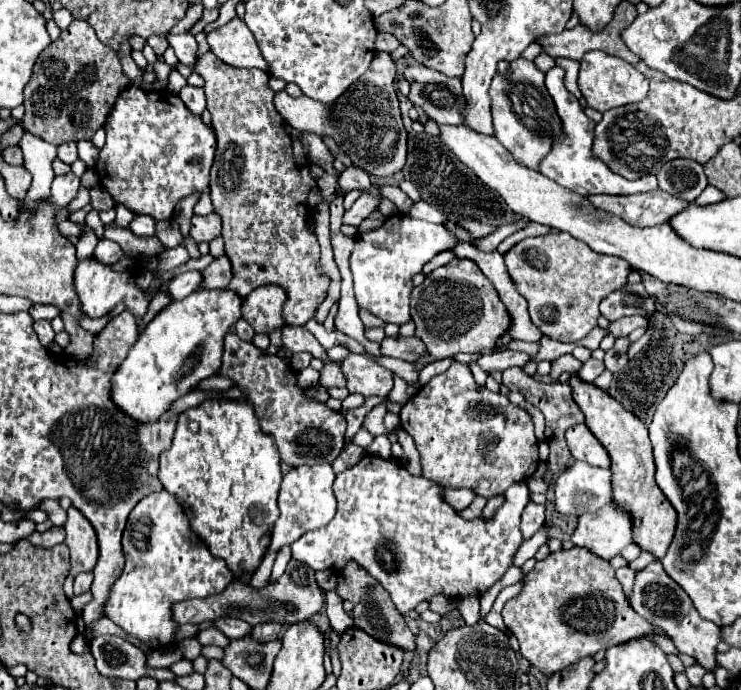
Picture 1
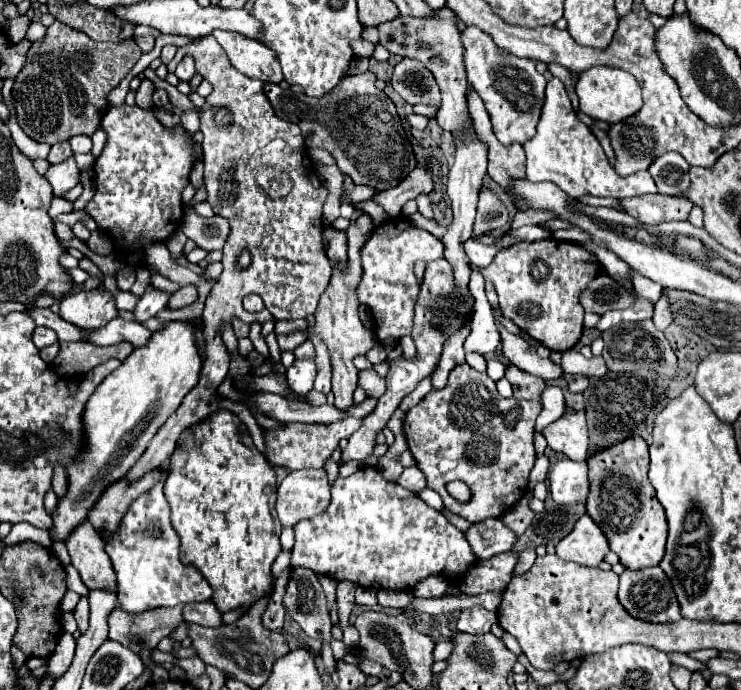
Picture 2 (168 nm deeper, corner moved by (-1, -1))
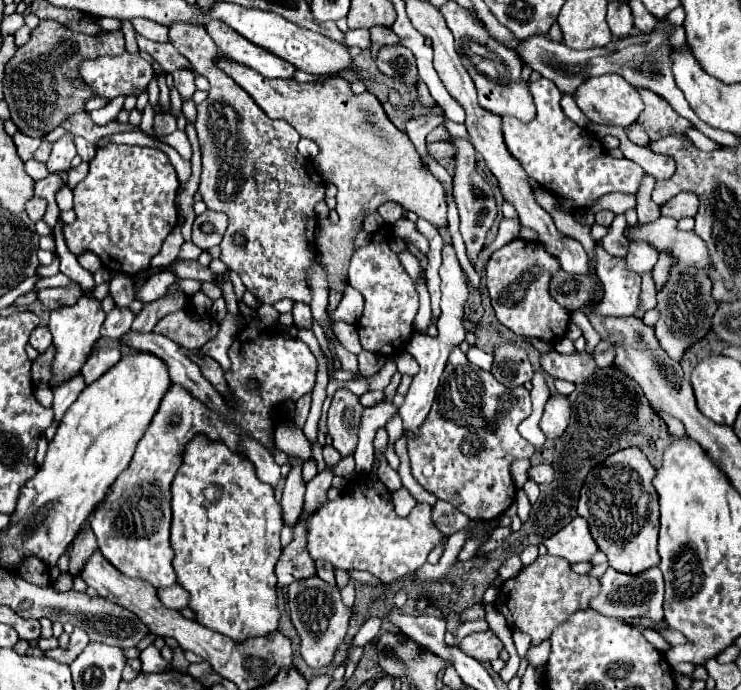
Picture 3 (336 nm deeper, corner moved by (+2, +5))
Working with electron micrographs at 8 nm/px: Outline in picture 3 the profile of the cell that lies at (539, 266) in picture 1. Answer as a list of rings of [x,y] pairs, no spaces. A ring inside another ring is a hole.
[[[512,240],[504,248],[496,250],[488,262],[488,292],[498,322],[510,328],[514,334],[526,338],[540,338],[546,342],[558,342],[566,334],[570,312],[554,302],[548,294],[548,282],[560,264],[550,256],[542,244]]]

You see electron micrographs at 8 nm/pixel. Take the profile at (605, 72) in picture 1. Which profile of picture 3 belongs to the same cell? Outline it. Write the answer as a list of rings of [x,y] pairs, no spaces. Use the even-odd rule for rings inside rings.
[[[604,74],[604,76],[590,78],[588,82],[584,82],[576,90],[576,104],[588,116],[590,122],[608,124],[608,126],[622,126],[622,128],[628,128],[630,124],[634,124],[638,120],[640,112],[644,110],[644,104],[640,100],[640,94],[636,92],[636,88],[632,88],[618,74]]]

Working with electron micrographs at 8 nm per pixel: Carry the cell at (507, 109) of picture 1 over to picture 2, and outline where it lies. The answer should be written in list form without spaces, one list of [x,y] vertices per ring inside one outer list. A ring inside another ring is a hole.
[[[469,26],[463,32],[463,46],[469,84],[483,98],[497,140],[503,146],[511,146],[513,142],[523,144],[531,140],[535,136],[539,114],[543,110],[543,90],[547,84],[547,80],[537,72],[535,62],[529,58],[501,54],[491,36],[487,36],[475,26]],[[469,54],[475,56],[469,58]]]

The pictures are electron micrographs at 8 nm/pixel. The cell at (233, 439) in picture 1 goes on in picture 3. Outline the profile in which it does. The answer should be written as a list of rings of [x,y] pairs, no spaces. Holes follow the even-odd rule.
[[[196,436],[186,446],[184,462],[172,482],[172,514],[172,566],[178,584],[190,594],[188,608],[194,612],[194,620],[234,642],[276,632],[280,610],[274,566],[282,552],[282,508],[274,498],[274,490],[256,478],[252,462],[230,452],[222,442],[210,442],[204,436]]]

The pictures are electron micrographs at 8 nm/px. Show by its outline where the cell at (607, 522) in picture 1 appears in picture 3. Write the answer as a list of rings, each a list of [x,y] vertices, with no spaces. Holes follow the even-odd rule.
[[[576,516],[554,536],[546,538],[544,546],[550,556],[558,556],[568,562],[588,562],[594,552],[598,552],[596,542],[590,536],[590,528],[580,516]]]

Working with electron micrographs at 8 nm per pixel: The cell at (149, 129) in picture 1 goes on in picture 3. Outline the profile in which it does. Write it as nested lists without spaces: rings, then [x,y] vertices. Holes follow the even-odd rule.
[[[118,144],[98,148],[88,176],[72,190],[76,220],[62,226],[68,250],[74,256],[94,252],[102,266],[128,276],[148,270],[152,256],[160,252],[164,238],[178,222],[174,202],[178,186],[174,166],[158,148]]]

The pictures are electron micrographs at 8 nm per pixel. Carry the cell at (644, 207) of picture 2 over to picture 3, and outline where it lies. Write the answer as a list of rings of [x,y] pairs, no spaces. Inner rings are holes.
[[[682,192],[682,194],[674,196],[672,200],[668,200],[660,210],[662,210],[662,216],[680,220],[680,218],[694,218],[698,212],[698,206],[700,206],[700,202],[694,192]]]

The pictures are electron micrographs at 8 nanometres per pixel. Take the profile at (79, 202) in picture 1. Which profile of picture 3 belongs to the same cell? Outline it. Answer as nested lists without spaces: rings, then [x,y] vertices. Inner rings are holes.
[[[34,196],[32,200],[28,200],[26,212],[28,212],[30,220],[34,220],[34,222],[42,220],[42,216],[44,216],[44,212],[46,212],[46,200],[44,200],[44,198],[38,198],[38,196]]]

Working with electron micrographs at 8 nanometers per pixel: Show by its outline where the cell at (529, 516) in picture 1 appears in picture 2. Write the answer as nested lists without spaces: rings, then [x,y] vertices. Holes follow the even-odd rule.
[[[495,518],[473,524],[465,532],[465,536],[467,536],[473,552],[481,560],[487,560],[487,558],[491,558],[491,556],[495,556],[499,552],[507,552],[517,542],[517,534],[513,530],[509,530],[507,526],[503,526]]]

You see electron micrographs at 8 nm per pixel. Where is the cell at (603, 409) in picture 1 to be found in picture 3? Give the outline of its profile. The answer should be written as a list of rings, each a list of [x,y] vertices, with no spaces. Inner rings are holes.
[[[626,448],[608,456],[608,460],[604,460],[600,466],[592,468],[580,492],[576,512],[588,522],[592,538],[596,538],[598,548],[608,556],[608,564],[622,574],[640,574],[660,564],[660,556],[656,552],[660,514],[658,514],[658,496],[656,496],[656,490],[652,488],[654,476],[656,476],[656,470],[648,462],[648,458],[638,448]]]

